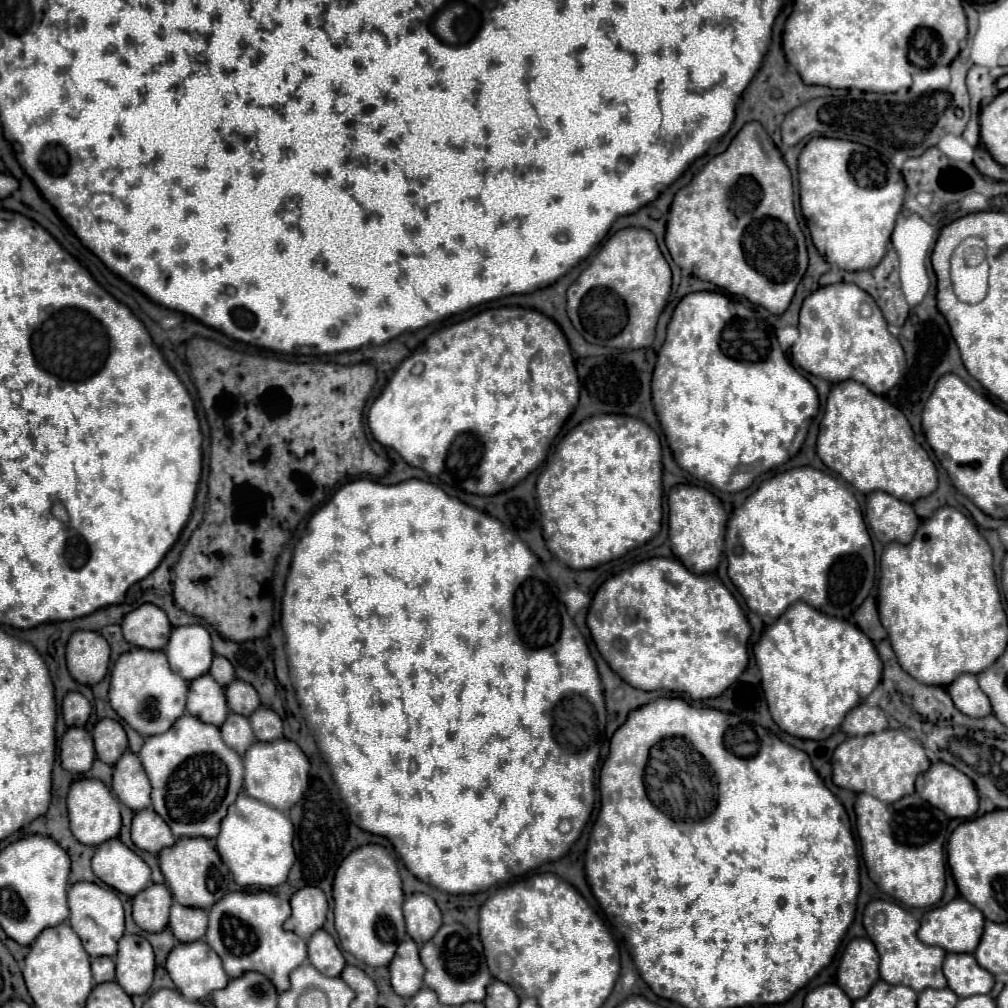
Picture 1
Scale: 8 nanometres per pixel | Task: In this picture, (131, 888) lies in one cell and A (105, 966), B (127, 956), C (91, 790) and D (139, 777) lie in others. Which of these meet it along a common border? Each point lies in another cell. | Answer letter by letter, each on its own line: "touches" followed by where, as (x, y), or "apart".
A: apart
B: apart
C: touches (106, 840)
D: apart

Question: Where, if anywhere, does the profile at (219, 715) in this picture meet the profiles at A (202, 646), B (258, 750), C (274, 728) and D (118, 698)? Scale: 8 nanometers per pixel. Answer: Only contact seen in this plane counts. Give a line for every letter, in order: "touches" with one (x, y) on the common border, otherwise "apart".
A: touches (198, 676)
B: apart
C: apart
D: touches (186, 696)

